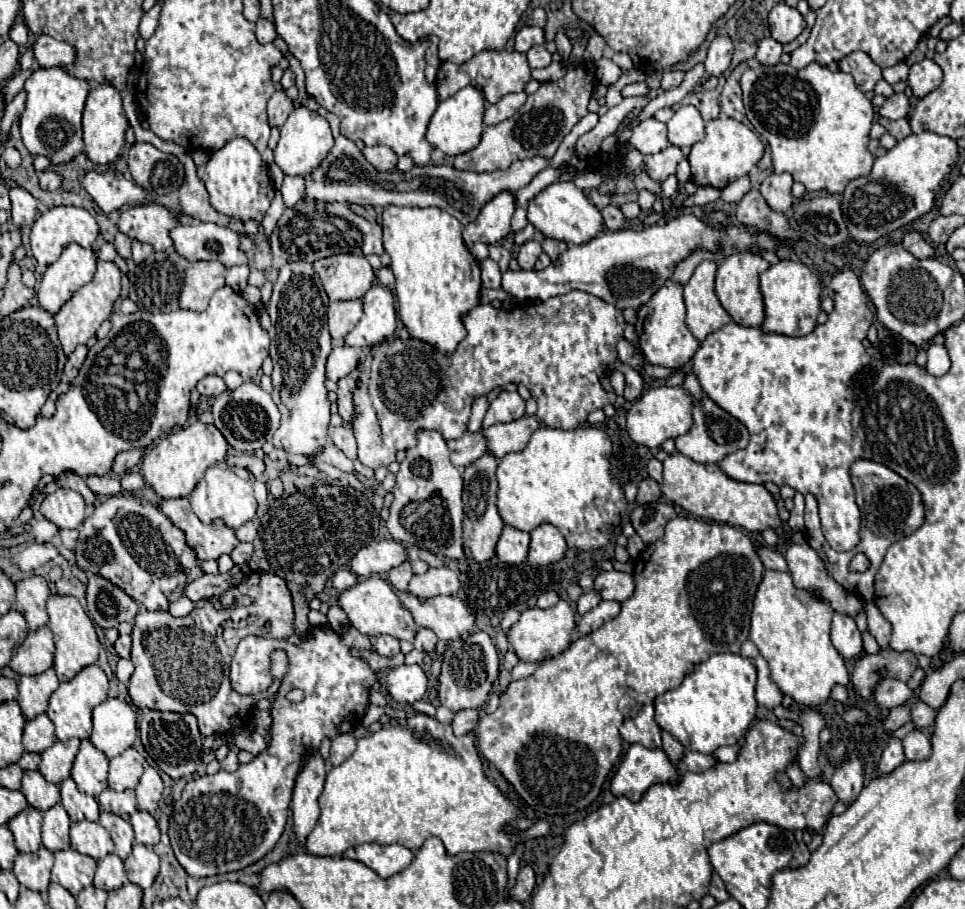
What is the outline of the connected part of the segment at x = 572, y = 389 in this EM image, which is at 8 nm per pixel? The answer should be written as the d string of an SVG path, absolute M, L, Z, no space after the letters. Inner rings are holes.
M569 291L565 295L557 295L557 297L551 297L549 301L545 303L537 303L537 305L519 305L515 307L513 311L505 311L505 309L495 309L493 305L479 305L475 307L475 311L471 311L471 315L465 315L463 317L463 323L465 323L465 329L467 329L467 337L459 343L455 355L439 355L437 351L431 349L431 345L423 343L423 341L417 341L417 339L407 339L407 341L401 341L399 337L395 339L389 339L389 341L383 341L381 345L377 345L363 361L363 375L361 375L361 381L363 385L359 389L353 391L353 399L355 399L355 407L357 407L357 419L353 421L353 427L355 427L355 439L357 439L357 445L359 445L359 461L365 465L365 467L371 467L371 469L377 469L377 467L389 467L391 461L395 461L395 453L399 449L407 449L407 447L413 447L415 445L415 429L435 429L439 431L445 439L457 439L459 435L463 435L463 431L467 429L467 421L469 421L469 415L471 415L471 403L481 397L481 395L487 395L491 389L495 387L503 387L507 385L507 381L515 381L515 383L523 383L531 395L535 397L537 401L537 417L547 425L547 427L557 427L557 429L575 429L575 427L581 427L587 423L587 415L595 409L601 409L605 405L605 401L615 401L615 395L605 391L601 387L601 379L609 373L609 369L613 369L613 363L617 359L617 351L615 351L615 343L623 337L623 329L625 329L625 319L623 319L623 313L615 307L611 307L609 303L603 303L601 299L595 299L595 295L587 295L583 291Z

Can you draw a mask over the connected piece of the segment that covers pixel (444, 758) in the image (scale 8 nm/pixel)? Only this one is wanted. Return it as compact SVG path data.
M415 713L405 725L383 727L377 733L357 739L355 753L327 773L325 789L319 795L319 807L321 817L303 845L311 855L335 857L343 855L349 847L363 843L397 843L417 851L429 835L435 835L443 841L449 855L457 855L461 851L497 849L507 857L519 843L517 837L503 833L503 825L515 825L517 815L511 801L483 773L473 739L469 735L455 737L451 725L443 725L435 717L423 713Z

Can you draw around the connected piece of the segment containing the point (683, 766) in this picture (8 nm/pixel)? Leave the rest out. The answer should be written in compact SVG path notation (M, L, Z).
M685 751L685 757L681 759L681 763L677 763L679 771L691 771L691 773L703 773L715 765L717 759L713 755L703 755L695 751Z

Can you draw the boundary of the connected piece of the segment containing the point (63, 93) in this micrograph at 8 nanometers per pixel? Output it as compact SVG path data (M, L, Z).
M37 67L25 81L25 111L21 115L21 137L25 147L33 155L45 155L53 165L73 161L83 149L81 115L91 91L85 79L77 79L67 73L65 67Z

